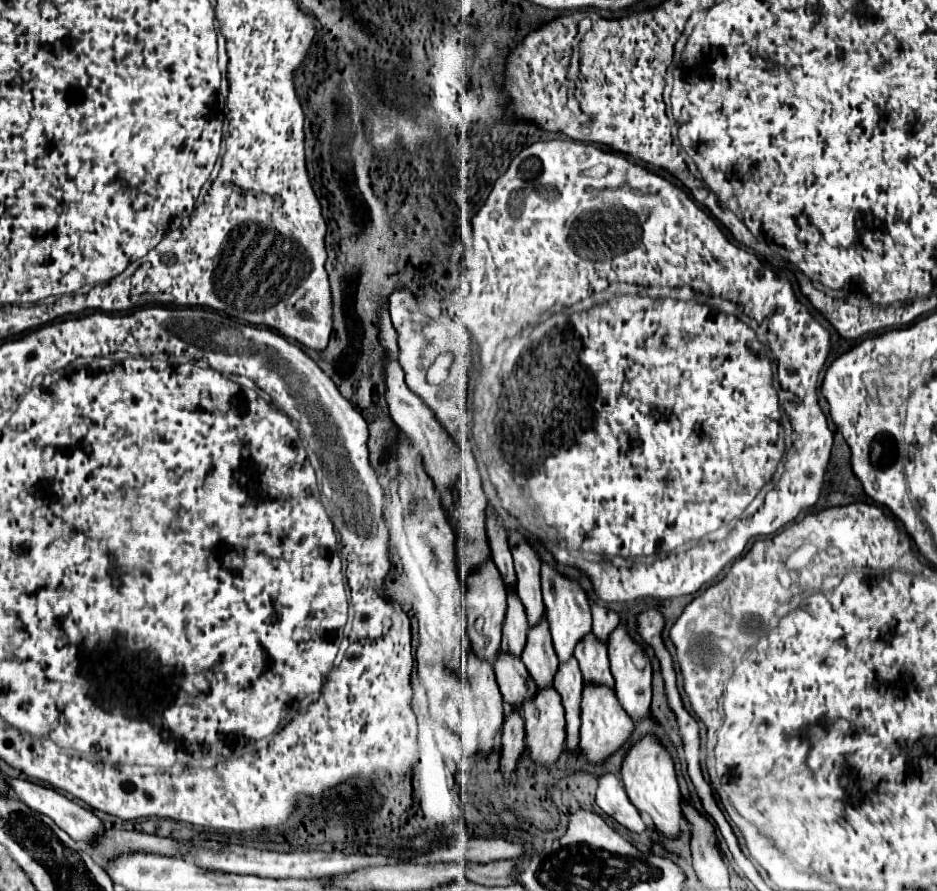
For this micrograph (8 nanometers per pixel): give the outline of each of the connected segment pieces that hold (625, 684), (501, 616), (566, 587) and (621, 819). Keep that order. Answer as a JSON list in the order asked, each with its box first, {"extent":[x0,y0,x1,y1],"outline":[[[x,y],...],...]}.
[{"extent":[609,625,651,723],"outline":[[[619,625],[613,631],[613,637],[609,637],[609,661],[611,661],[611,673],[615,677],[615,695],[621,703],[621,707],[627,711],[627,715],[641,723],[643,719],[651,717],[649,705],[651,705],[651,665],[647,655],[643,653],[641,645],[631,639],[631,635]]]},{"extent":[467,565,507,663],"outline":[[[489,565],[485,573],[477,573],[477,577],[469,577],[467,589],[467,603],[469,603],[469,637],[473,641],[473,651],[479,659],[487,663],[495,663],[497,655],[501,653],[501,627],[507,613],[507,589],[501,585],[501,575],[497,573],[495,565]]]},{"extent":[541,565,591,665],"outline":[[[551,565],[541,567],[541,585],[543,585],[543,601],[547,607],[547,623],[553,637],[553,645],[559,663],[565,665],[573,657],[577,643],[591,631],[591,605],[587,601],[587,595],[579,587],[579,583],[559,575]]]},{"extent":[597,775,645,833],"outline":[[[603,775],[599,779],[599,789],[597,789],[597,805],[613,817],[619,825],[633,833],[645,833],[645,823],[633,803],[629,803],[627,793],[621,785],[621,779],[617,775]]]}]

